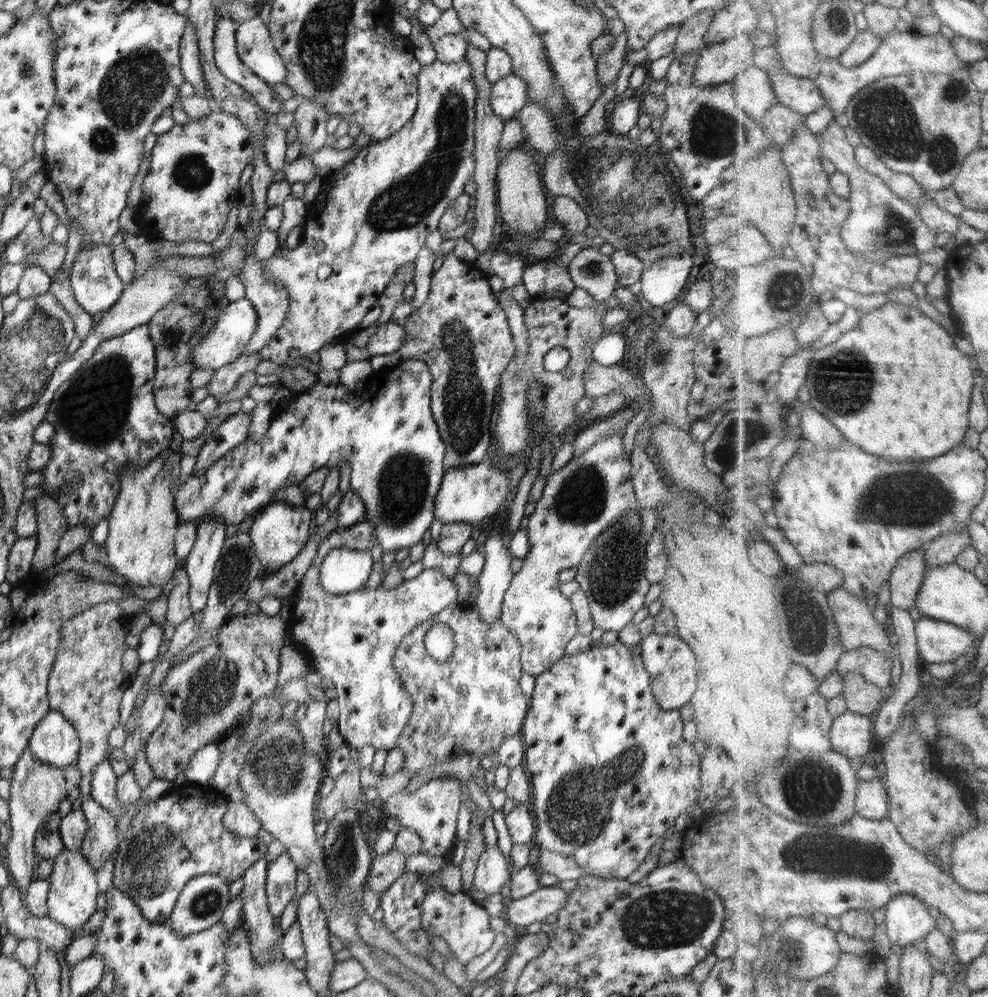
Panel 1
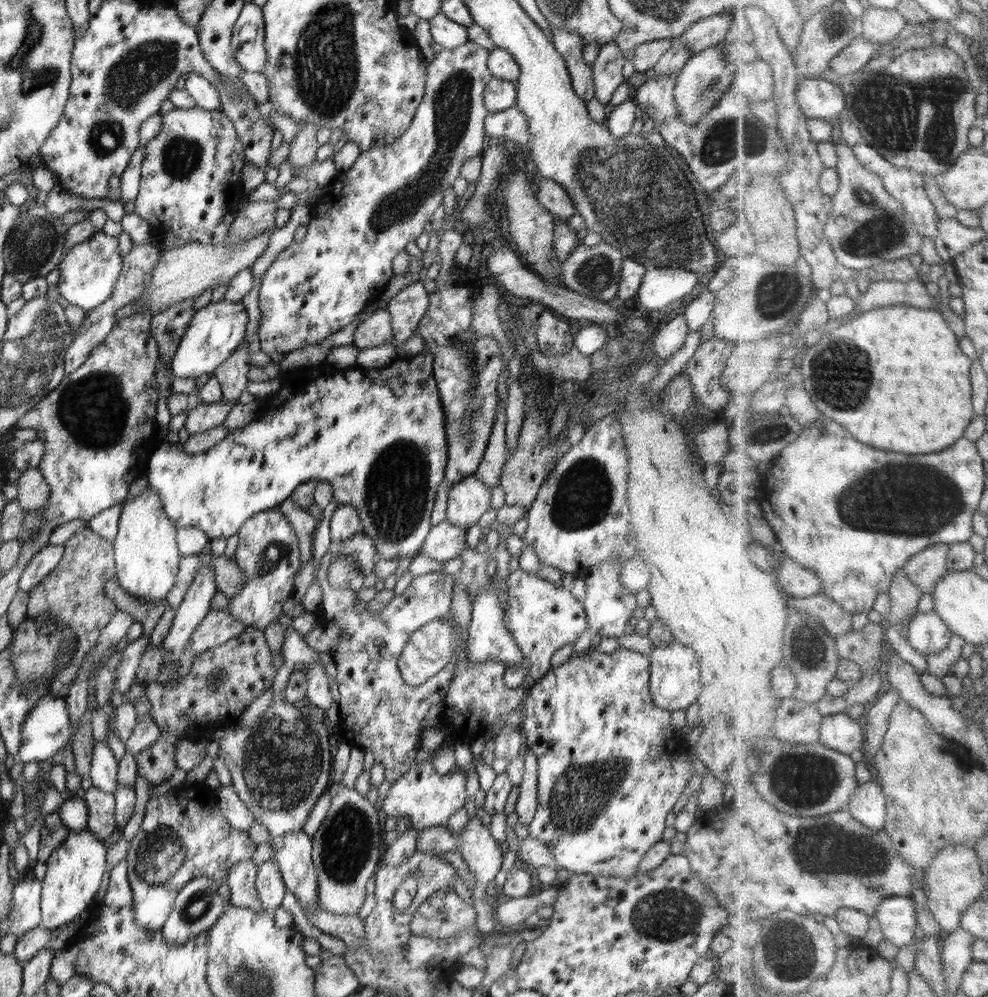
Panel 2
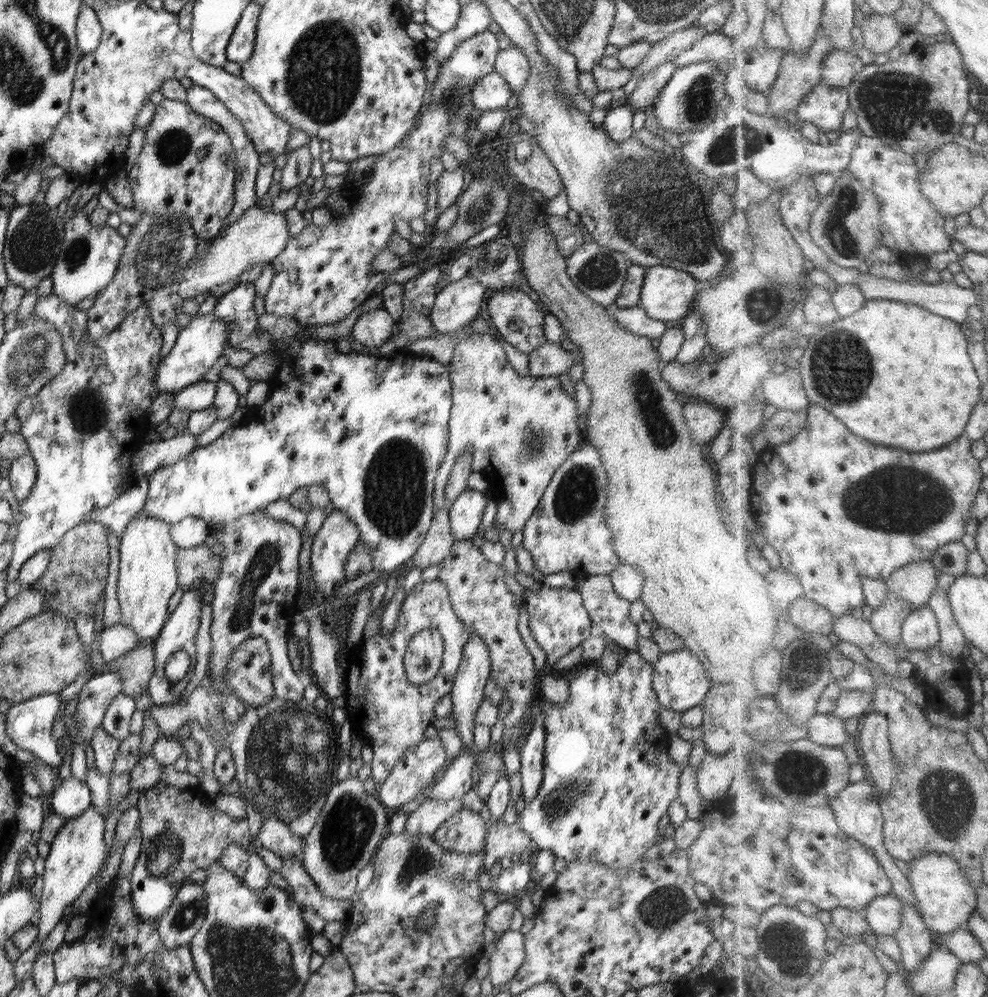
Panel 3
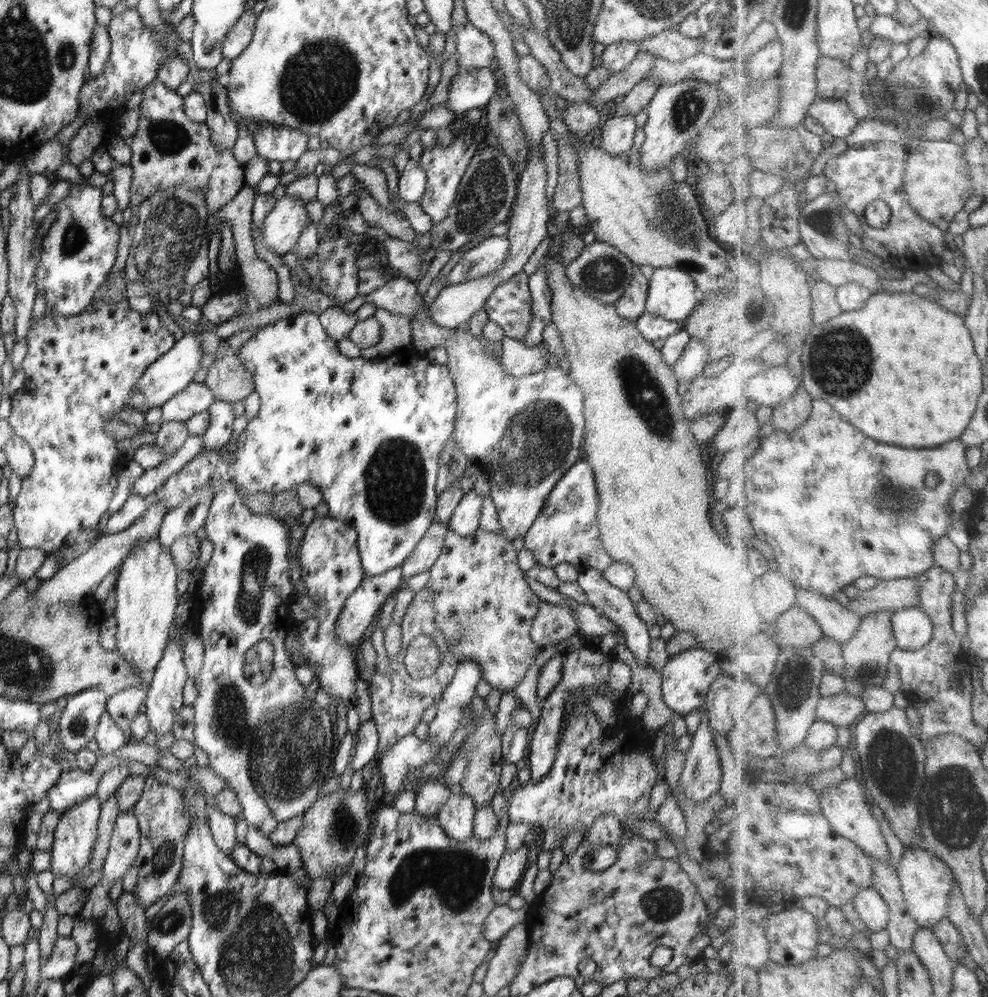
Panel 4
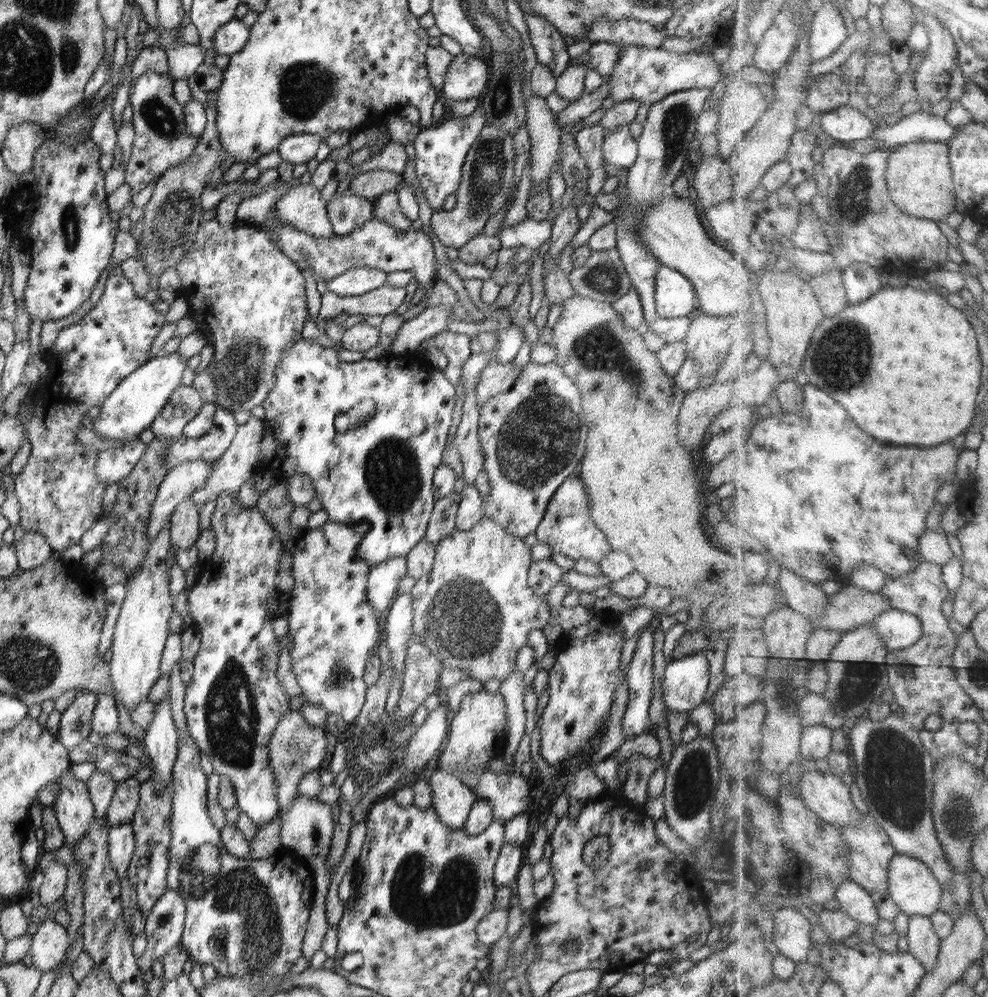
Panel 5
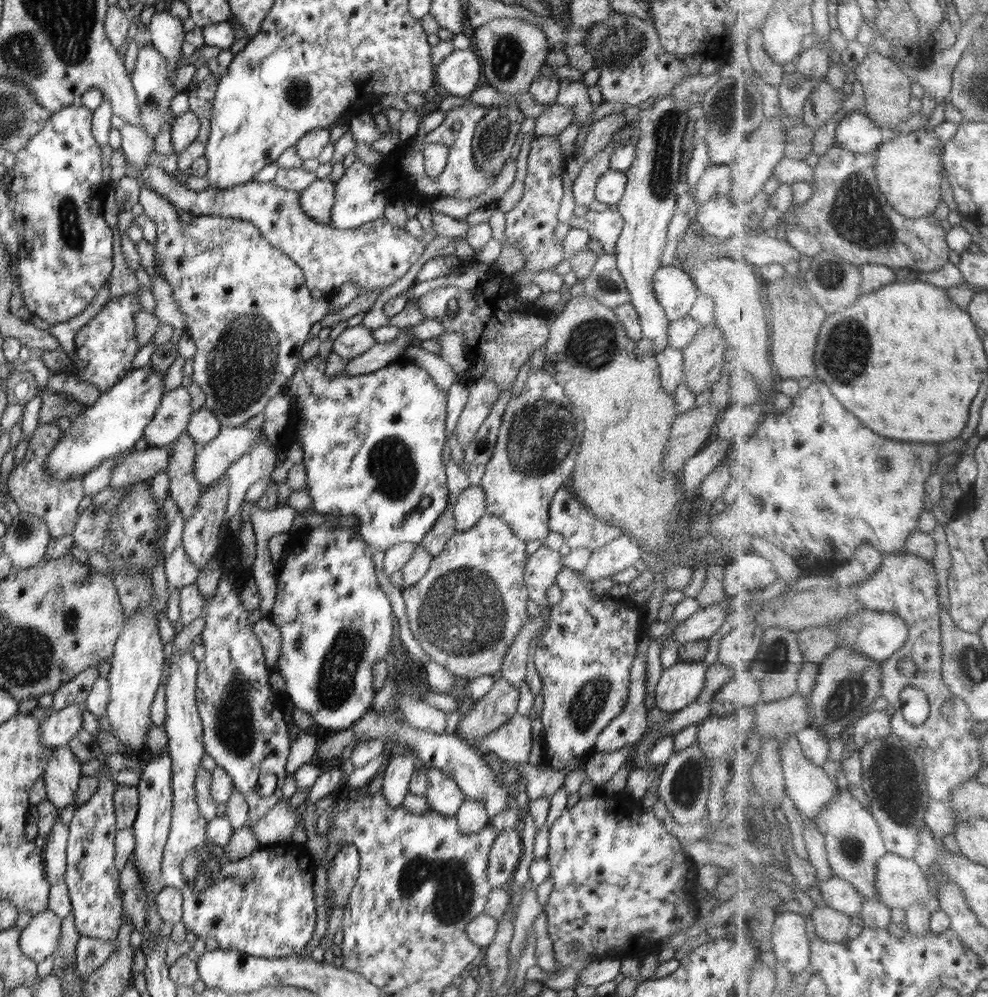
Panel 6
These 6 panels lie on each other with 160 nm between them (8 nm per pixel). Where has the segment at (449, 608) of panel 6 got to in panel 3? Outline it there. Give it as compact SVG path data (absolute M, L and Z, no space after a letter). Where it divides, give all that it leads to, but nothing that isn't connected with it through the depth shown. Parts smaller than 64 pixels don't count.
M472 539L454 541L440 566L439 579L448 588L448 598L456 616L470 634L478 634L488 646L491 677L505 690L512 705L505 718L505 728L512 730L529 709L529 703L536 694L536 682L539 681L534 659L518 632L519 609L520 605L524 606L524 600L516 599L510 593L502 565L490 563L482 554L481 547L474 545Z

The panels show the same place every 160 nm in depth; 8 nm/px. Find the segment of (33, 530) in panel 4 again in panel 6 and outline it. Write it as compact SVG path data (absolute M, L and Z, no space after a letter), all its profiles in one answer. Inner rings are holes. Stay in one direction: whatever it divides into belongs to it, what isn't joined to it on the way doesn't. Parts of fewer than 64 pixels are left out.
M127 293L110 299L89 323L75 335L75 352L72 356L75 372L80 380L94 384L101 394L110 390L126 373L132 369L132 360L139 351L136 341L136 313L141 304L136 294ZM56 420L39 425L28 441L24 458L11 471L7 482L9 495L21 512L27 512L31 516L41 518L46 523L51 538L68 536L74 532L80 515L78 506L85 496L83 476L73 476L60 480L53 477L48 471L43 471L49 454L54 450L58 438L63 433L56 425Z

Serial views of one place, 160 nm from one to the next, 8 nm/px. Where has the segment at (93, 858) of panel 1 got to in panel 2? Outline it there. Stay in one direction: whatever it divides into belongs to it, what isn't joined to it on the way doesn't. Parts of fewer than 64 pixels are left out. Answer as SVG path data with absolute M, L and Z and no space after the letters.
M91 786L85 791L83 801L88 809L87 829L100 842L105 843L118 829L115 819L115 796Z

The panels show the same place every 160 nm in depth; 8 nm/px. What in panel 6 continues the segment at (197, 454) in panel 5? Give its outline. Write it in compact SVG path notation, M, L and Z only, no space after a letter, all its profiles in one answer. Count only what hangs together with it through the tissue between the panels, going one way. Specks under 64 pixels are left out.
M148 446L145 450L130 451L113 468L108 487L114 490L149 480L157 472L167 470L171 457L171 448Z

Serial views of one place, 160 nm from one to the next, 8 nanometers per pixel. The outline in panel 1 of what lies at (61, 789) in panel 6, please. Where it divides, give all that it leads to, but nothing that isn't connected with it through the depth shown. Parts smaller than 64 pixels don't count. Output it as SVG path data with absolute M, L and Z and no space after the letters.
M64 849L53 859L52 873L47 881L50 885L47 896L48 916L68 930L82 930L97 911L96 895L99 890L94 866L85 860L79 850Z

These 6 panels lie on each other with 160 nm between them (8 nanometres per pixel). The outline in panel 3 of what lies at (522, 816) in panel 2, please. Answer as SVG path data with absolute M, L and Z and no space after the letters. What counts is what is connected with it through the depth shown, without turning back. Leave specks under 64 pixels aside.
M535 717L526 744L520 750L521 795L525 802L530 802L537 795L542 784L545 740L544 725L539 717Z

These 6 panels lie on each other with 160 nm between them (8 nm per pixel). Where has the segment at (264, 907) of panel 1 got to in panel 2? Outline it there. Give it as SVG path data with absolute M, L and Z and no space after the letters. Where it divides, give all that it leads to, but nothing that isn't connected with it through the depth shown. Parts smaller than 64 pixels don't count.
M243 860L242 862L237 862L228 871L226 883L230 889L229 902L234 906L251 908L253 912L264 909L255 887L258 867L258 864L255 864L252 860Z

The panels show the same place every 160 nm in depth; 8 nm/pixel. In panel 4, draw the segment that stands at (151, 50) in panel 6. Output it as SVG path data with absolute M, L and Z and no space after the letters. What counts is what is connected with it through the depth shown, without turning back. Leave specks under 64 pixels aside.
M157 78L150 84L147 84L140 91L142 93L142 102L138 108L140 119L138 130L132 136L131 144L131 162L132 168L132 186L130 187L131 207L137 207L142 202L150 199L152 195L164 191L170 187L186 187L188 191L202 189L202 197L207 206L208 214L213 214L226 206L238 195L238 192L246 185L244 167L236 160L231 150L216 150L216 146L210 140L210 129L204 123L192 122L185 114L183 97L171 88L160 82Z

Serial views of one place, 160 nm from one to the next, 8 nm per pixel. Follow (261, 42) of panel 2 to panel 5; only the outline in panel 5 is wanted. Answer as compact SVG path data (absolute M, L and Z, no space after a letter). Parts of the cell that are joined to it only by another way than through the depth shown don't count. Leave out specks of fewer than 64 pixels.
M234 18L230 22L220 26L215 32L213 49L217 55L236 54L236 51L246 46L249 36L250 27L244 21Z

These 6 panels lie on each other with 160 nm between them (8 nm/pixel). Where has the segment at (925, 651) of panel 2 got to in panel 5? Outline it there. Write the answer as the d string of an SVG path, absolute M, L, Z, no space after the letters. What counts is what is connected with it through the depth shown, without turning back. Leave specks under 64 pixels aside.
M898 608L882 614L874 624L884 636L889 651L915 646L925 632L922 620L916 614Z

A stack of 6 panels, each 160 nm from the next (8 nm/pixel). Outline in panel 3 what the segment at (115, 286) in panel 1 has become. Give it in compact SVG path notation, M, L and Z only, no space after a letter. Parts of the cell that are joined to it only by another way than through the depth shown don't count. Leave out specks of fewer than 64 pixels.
M83 208L76 211L65 224L62 248L49 274L53 282L52 294L71 305L78 304L84 298L95 298L112 282L124 254L125 242L116 228L110 228L106 223L92 226Z

